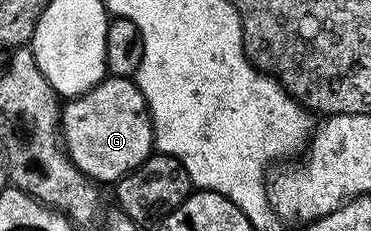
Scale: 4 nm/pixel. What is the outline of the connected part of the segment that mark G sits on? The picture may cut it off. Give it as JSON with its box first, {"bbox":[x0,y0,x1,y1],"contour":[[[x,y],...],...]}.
{"bbox":[61,76,155,184],"contour":[[[106,76],[85,94],[68,99],[61,107],[61,136],[75,168],[98,184],[115,184],[142,166],[155,150],[153,118],[133,78]]]}

